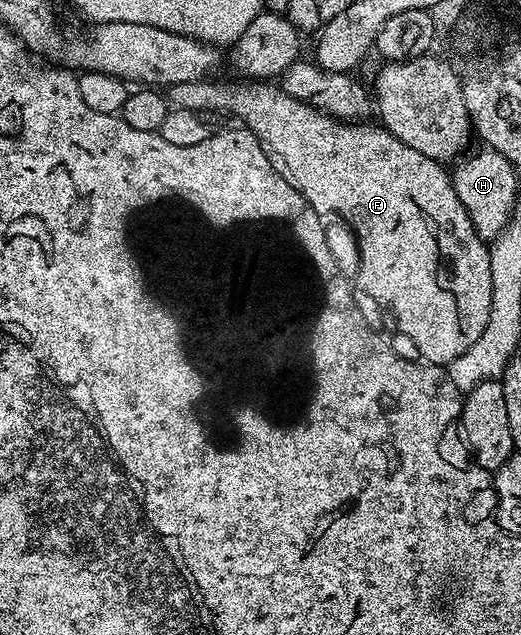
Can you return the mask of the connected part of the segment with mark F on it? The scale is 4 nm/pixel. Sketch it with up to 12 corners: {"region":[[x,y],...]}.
{"region":[[275,82],[170,84],[232,112],[320,214],[428,364],[465,354],[439,230],[444,165]]}

